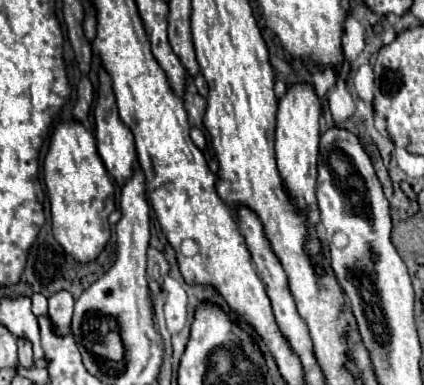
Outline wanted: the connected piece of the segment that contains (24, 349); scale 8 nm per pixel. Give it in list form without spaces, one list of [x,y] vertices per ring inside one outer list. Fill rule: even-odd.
[[[18,338],[18,362],[26,368],[34,366],[34,360],[32,360],[32,342],[26,340],[26,338]]]

